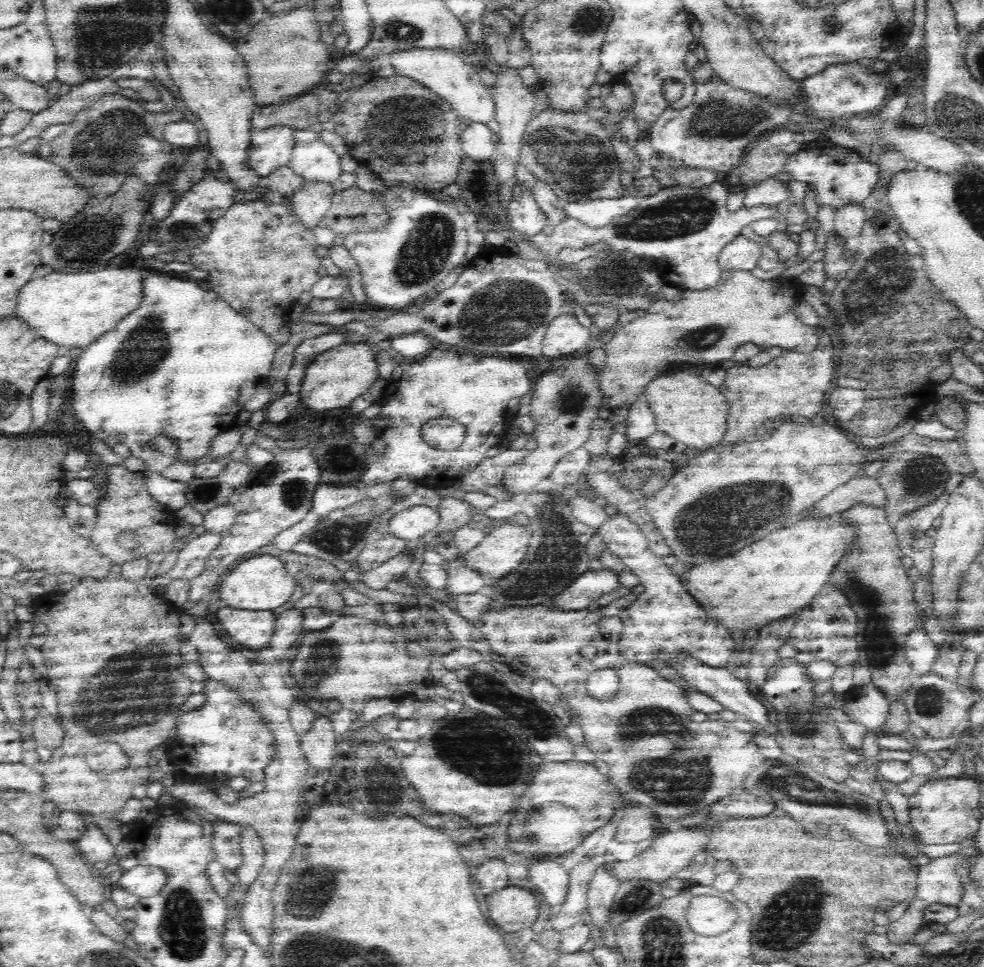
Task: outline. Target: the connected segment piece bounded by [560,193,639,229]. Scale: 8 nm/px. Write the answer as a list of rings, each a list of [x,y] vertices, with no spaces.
[[[624,193],[619,199],[594,198],[588,202],[568,202],[562,204],[564,216],[580,221],[590,228],[602,228],[610,224],[620,214],[626,214],[638,204],[638,197]]]

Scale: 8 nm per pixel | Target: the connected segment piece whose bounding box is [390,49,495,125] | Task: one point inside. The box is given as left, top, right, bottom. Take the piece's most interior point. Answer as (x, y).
(445, 73)

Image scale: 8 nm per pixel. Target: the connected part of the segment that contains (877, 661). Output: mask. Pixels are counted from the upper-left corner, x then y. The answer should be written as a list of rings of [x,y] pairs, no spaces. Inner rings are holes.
[[[856,505],[843,514],[857,526],[855,547],[844,562],[834,570],[830,584],[838,586],[858,615],[858,666],[867,666],[871,672],[871,684],[884,693],[888,704],[903,701],[912,686],[913,673],[904,654],[905,642],[917,625],[918,609],[914,589],[902,567],[902,551],[896,541],[896,533],[886,520],[884,509],[868,505]]]

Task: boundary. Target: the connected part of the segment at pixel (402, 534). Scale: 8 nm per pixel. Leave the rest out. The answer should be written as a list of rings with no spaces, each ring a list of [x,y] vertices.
[[[420,504],[390,516],[389,529],[396,538],[405,541],[418,540],[428,532],[436,531],[440,520],[440,513],[435,508]]]

